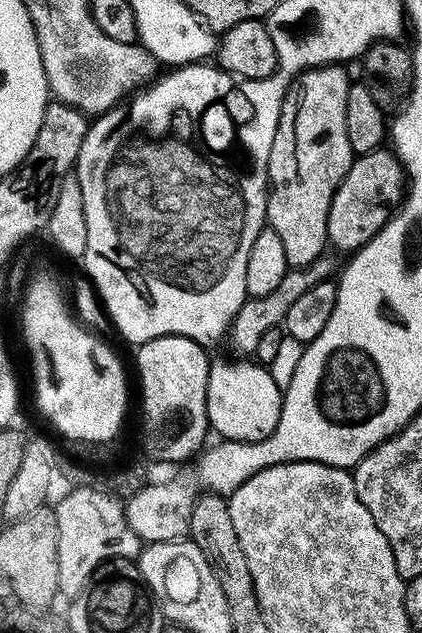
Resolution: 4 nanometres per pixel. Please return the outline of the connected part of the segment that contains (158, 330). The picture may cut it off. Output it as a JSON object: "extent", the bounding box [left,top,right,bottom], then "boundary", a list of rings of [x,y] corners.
{"extent":[74,63,253,347],"boundary":[[[196,63],[194,65],[180,65],[167,71],[163,78],[152,80],[142,91],[136,92],[126,102],[127,114],[122,117],[118,108],[111,109],[108,113],[100,113],[90,122],[85,143],[81,143],[79,158],[75,160],[74,176],[81,183],[81,195],[85,199],[85,227],[89,227],[89,243],[85,247],[85,255],[81,259],[81,265],[87,268],[107,313],[111,316],[113,324],[119,328],[119,333],[127,341],[132,341],[132,346],[144,345],[158,337],[188,337],[199,345],[212,347],[219,340],[226,338],[229,333],[231,321],[237,315],[239,306],[247,300],[247,288],[245,287],[245,263],[249,263],[249,250],[247,245],[253,247],[253,242],[247,241],[251,237],[251,225],[243,221],[243,201],[187,149],[187,145],[179,145],[179,141],[159,141],[159,121],[163,117],[191,117],[191,121],[215,121],[215,113],[211,109],[219,109],[219,105],[211,105],[211,101],[219,101],[219,97],[227,97],[227,79],[231,74],[224,73],[222,69],[211,63]]]}

